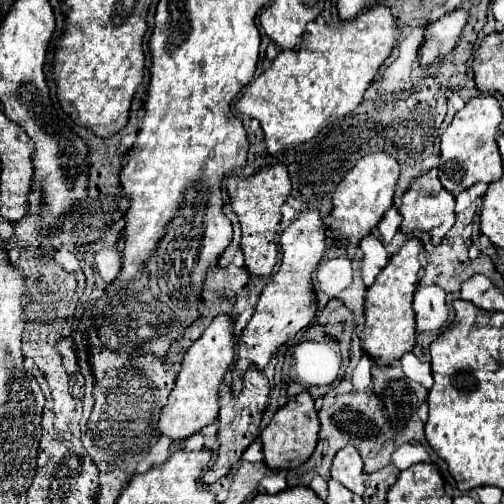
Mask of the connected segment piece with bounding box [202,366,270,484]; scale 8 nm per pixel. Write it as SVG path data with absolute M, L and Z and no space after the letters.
M250 366L246 370L244 388L242 388L242 392L238 396L232 394L230 386L226 386L224 382L220 384L220 412L218 412L218 442L220 442L220 448L218 448L216 462L206 470L206 474L202 478L206 484L212 484L212 482L220 480L222 476L226 476L234 468L234 464L240 460L242 452L258 436L258 432L260 432L258 428L260 428L262 412L264 412L264 408L268 404L268 396L270 396L268 378L256 366Z

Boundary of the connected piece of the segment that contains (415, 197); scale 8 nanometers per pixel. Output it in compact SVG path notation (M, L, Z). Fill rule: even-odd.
M436 168L418 176L412 182L410 190L402 196L402 204L398 210L404 218L400 230L404 234L412 234L414 230L426 230L430 234L434 246L440 244L440 240L446 236L446 232L454 226L454 196L440 184Z

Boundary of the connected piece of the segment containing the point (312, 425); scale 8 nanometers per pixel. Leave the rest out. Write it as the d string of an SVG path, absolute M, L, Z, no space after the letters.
M308 392L294 396L286 406L282 406L262 430L260 440L264 446L264 462L270 470L294 470L302 466L314 452L318 442L318 412L314 408L314 398Z

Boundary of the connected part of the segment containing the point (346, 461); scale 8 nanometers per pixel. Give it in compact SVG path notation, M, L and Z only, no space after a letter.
M348 444L336 452L334 464L332 464L332 478L338 480L340 484L344 484L354 494L364 494L362 458L352 444Z

